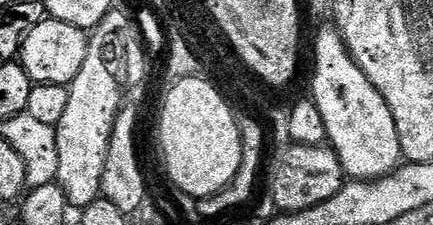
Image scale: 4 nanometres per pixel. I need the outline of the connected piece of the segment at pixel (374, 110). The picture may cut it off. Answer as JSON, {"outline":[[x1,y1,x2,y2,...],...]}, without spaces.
{"outline":[[335,28,322,31,316,38,316,67,312,70,310,97,318,104,322,120,326,120,328,142,339,156,349,179,381,178,401,165,402,155,394,116,386,100,382,100,378,88,374,88,362,68,358,68,346,48,344,37]]}

